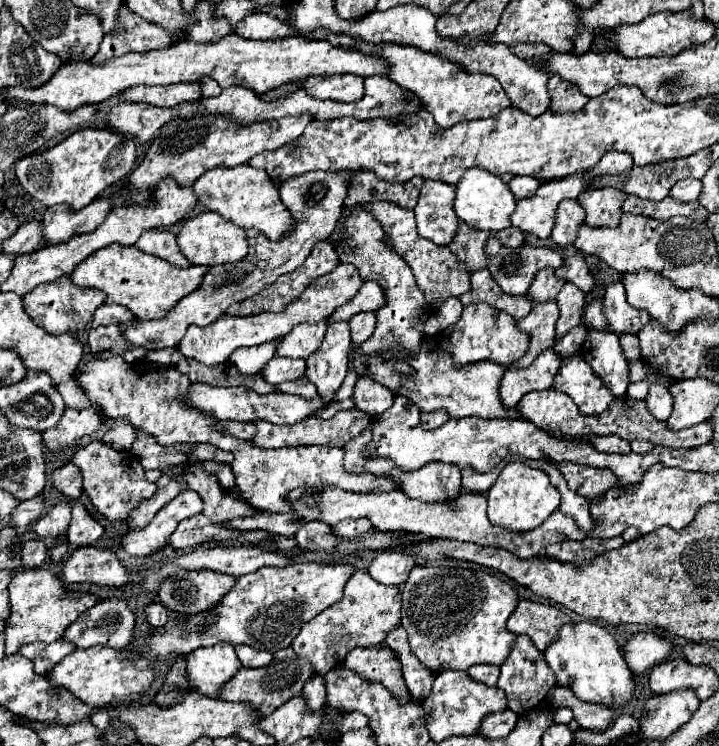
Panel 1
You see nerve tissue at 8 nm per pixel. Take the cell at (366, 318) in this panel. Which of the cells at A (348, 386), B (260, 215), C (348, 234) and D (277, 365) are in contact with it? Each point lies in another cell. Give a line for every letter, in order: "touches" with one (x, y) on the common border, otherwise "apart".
A: apart
B: apart
C: touches (373, 330)
D: apart

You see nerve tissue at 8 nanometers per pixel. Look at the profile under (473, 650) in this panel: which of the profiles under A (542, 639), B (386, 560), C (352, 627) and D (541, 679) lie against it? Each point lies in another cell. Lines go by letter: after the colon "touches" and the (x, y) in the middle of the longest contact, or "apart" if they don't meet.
A: touches (509, 618)
B: touches (408, 576)
C: touches (401, 606)
D: touches (510, 651)

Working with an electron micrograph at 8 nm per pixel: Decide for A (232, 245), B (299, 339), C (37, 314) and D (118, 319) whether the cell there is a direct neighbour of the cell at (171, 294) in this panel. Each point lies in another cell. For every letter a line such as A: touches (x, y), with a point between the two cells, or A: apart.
A: touches (200, 264)
B: apart
C: touches (89, 287)
D: touches (122, 306)

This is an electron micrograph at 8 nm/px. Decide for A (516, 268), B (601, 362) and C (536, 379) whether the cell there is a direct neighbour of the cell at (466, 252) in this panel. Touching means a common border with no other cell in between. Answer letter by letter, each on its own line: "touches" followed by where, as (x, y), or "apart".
A: touches (485, 250)
B: apart
C: apart

